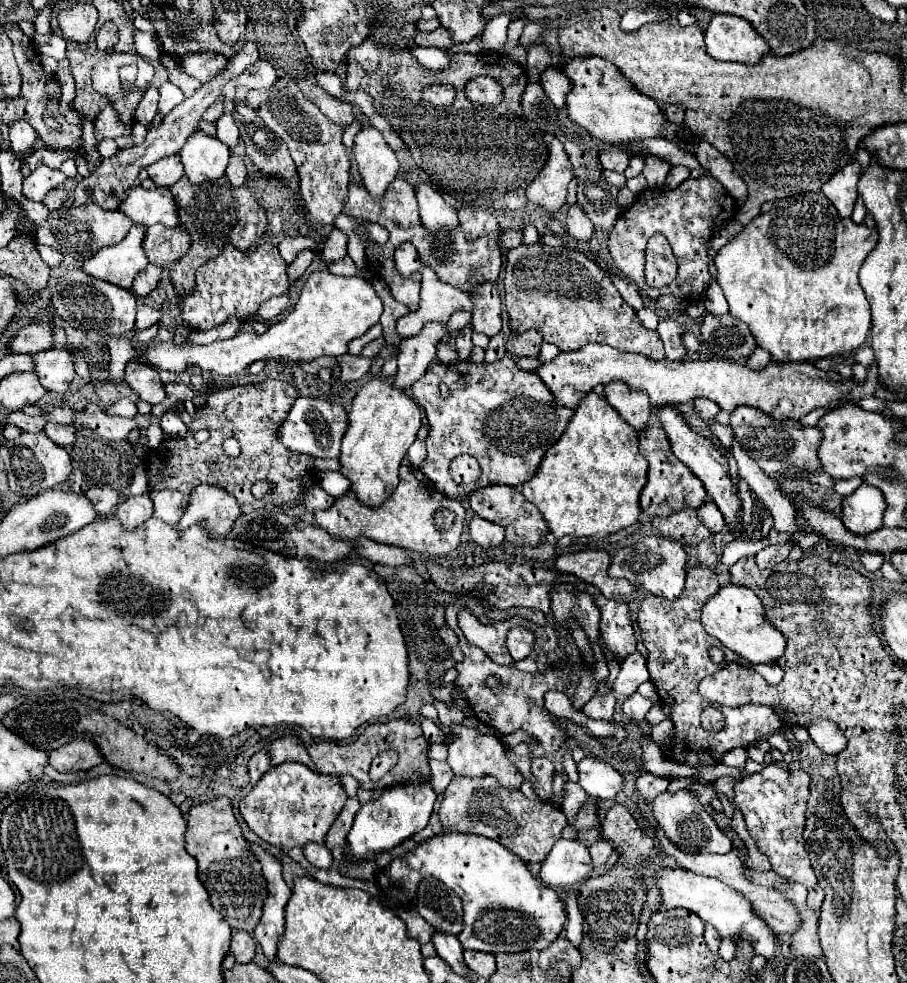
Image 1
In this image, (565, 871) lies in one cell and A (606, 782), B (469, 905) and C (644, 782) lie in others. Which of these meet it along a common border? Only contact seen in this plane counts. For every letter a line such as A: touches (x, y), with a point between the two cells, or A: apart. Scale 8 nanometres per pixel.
A: apart
B: touches (547, 886)
C: apart

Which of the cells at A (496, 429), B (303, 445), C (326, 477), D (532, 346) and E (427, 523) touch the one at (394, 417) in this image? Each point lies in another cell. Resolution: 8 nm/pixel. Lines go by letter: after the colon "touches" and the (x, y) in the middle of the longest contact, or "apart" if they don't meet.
A: touches (415, 400)
B: touches (344, 434)
C: touches (346, 477)
D: apart
E: touches (385, 500)

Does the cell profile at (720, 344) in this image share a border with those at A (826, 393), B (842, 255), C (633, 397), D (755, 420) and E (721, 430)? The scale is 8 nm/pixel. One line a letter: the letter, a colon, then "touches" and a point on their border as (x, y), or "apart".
A: touches (730, 359)
B: touches (746, 324)
C: apart
D: apart
E: apart

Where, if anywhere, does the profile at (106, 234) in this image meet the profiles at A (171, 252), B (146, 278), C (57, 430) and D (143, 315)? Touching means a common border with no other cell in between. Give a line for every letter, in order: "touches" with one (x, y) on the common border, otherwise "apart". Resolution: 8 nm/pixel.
A: apart
B: apart
C: apart
D: apart

